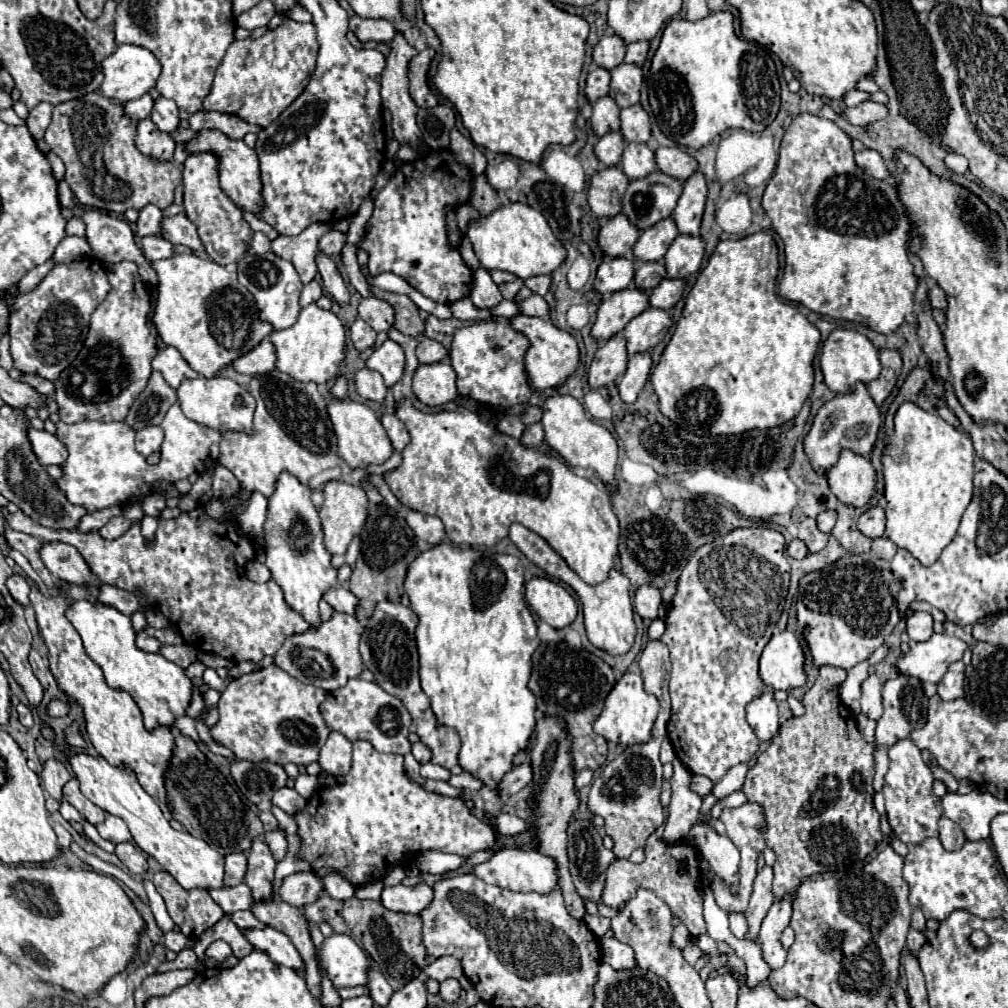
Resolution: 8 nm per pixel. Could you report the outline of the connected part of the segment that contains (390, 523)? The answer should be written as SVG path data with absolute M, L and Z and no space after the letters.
M387 503L369 505L367 521L365 521L365 527L359 537L361 537L361 551L359 551L357 563L353 567L353 575L349 579L349 589L359 599L355 617L361 621L373 613L375 603L385 601L385 599L387 601L401 599L407 567L413 561L413 557L419 553L419 549L415 545L415 535L411 533L409 525L405 523L405 517L399 511L395 511L393 507L389 507Z

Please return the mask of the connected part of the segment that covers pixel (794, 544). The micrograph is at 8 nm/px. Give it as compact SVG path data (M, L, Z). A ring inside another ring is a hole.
M793 539L789 545L787 545L787 553L793 557L793 559L803 559L807 555L807 547L803 541L799 539Z

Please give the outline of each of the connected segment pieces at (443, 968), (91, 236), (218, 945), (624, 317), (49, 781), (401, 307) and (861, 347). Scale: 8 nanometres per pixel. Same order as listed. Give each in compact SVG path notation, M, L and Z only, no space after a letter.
M445 955L445 957L439 957L439 959L435 959L433 963L429 963L423 973L425 973L429 979L437 979L437 981L441 983L441 981L445 981L445 979L449 979L449 977L459 979L459 977L463 975L463 967L461 967L461 963L459 963L457 959Z
M59 181L59 201L63 207L73 207L73 213L79 215L85 225L87 225L87 243L93 251L93 255L99 259L99 261L105 261L105 265L113 265L113 263L121 263L121 261L131 261L131 263L137 263L139 267L139 275L141 279L147 283L147 285L155 285L157 283L157 273L151 269L149 261L145 259L143 251L137 247L135 243L135 237L133 237L133 231L131 227L127 225L125 219L119 219L119 217L113 217L109 213L103 213L103 211L95 211L95 209L77 209L77 205L73 203L73 197L71 197L71 189L67 185L67 181Z
M213 941L207 949L205 949L205 955L215 959L217 963L223 963L229 955L231 955L231 947L225 943L225 941Z
M623 289L603 299L597 309L597 319L591 329L595 341L607 341L613 335L621 333L623 327L649 307L647 293L639 289Z
M51 759L51 761L45 763L43 773L41 773L41 781L45 781L45 783L43 783L43 785L45 785L45 791L47 791L53 799L57 799L57 801L63 799L61 789L63 789L63 785L65 785L69 779L71 779L71 773L67 773L63 761Z
M371 285L371 293L377 299L387 301L395 309L395 323L393 323L393 327L397 331L401 331L403 335L411 335L411 337L421 337L423 335L423 327L425 325L423 325L423 321L419 317L419 309L407 295L387 293L387 291L381 291L375 285Z
M835 329L827 341L821 347L821 355L819 355L819 365L825 377L825 383L831 391L835 393L851 393L855 383L871 383L873 379L877 379L881 365L879 365L879 349L861 333L851 331L851 329Z

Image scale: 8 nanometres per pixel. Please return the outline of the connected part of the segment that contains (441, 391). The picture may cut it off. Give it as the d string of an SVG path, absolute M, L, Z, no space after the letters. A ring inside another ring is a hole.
M447 361L419 365L413 375L413 393L429 407L453 401L457 397L453 367Z

